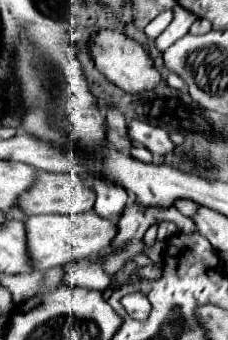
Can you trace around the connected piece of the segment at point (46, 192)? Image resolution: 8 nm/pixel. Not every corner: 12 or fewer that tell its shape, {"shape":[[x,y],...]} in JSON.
{"shape":[[37,172],[21,196],[27,214],[81,214],[93,192],[79,176]]}

